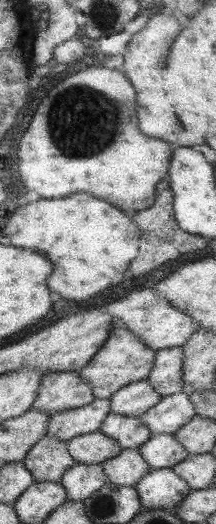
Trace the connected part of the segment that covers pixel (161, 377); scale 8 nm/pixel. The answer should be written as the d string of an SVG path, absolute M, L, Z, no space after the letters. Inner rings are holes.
M174 347L154 351L154 362L145 380L160 396L180 393L182 391L182 349Z

